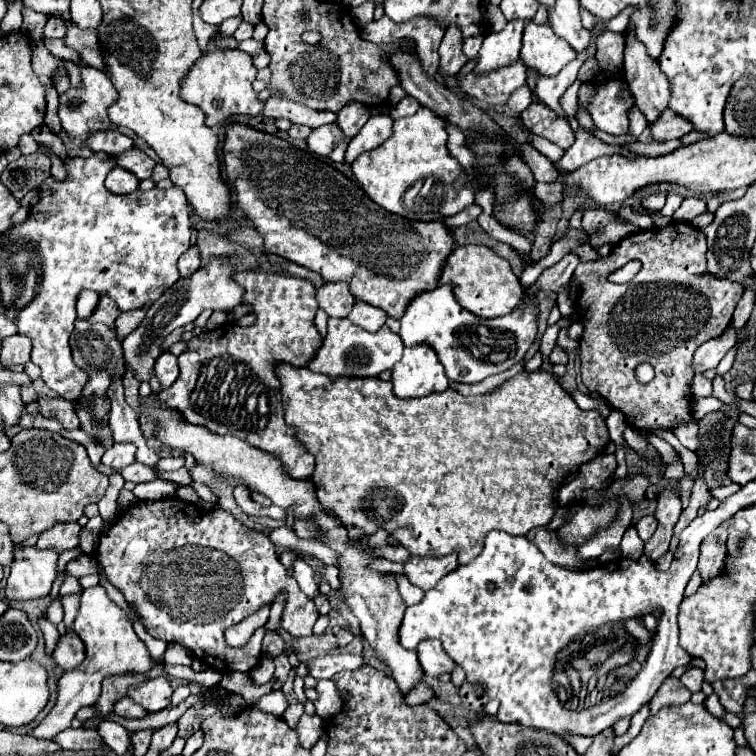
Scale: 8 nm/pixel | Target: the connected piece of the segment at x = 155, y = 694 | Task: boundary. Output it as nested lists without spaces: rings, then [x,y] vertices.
[[[164,677],[150,679],[144,683],[144,687],[136,687],[136,691],[130,691],[128,697],[132,697],[136,703],[140,703],[148,713],[166,709],[172,699],[172,687]]]

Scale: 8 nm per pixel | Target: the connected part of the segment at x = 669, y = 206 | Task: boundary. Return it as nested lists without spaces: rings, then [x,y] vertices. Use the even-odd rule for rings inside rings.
[[[669,193],[667,195],[667,202],[665,207],[663,207],[660,211],[650,211],[648,210],[648,214],[656,214],[663,217],[672,218],[678,207],[680,207],[684,198],[676,193]]]

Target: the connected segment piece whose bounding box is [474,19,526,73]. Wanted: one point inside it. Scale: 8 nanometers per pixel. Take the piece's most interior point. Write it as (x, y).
(499, 49)

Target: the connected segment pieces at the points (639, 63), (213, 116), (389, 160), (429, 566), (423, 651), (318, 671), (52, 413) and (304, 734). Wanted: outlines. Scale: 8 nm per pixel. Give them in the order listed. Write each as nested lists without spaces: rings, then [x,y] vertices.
[[[626,43],[624,51],[624,79],[636,99],[638,109],[652,125],[670,101],[670,85],[658,63],[648,59],[642,43]]]
[[[208,41],[208,51],[188,71],[180,89],[180,97],[186,103],[192,103],[204,111],[208,127],[226,123],[234,115],[260,117],[264,103],[258,99],[258,93],[252,89],[256,73],[258,69],[252,65],[252,57],[248,53],[238,49],[218,49],[212,41]]]
[[[420,107],[416,115],[396,119],[392,127],[392,135],[376,149],[362,153],[352,163],[352,173],[358,179],[364,193],[386,211],[404,215],[406,219],[416,219],[416,221],[442,221],[444,217],[456,215],[474,203],[474,193],[468,187],[460,191],[454,189],[454,181],[462,175],[462,169],[460,169],[460,163],[450,155],[446,147],[446,139],[448,139],[448,133],[444,129],[444,121],[436,117],[430,109]]]
[[[448,553],[444,557],[410,555],[410,559],[402,567],[412,585],[420,587],[422,591],[430,591],[444,575],[458,567],[458,559],[456,553]]]
[[[438,639],[420,641],[416,647],[416,655],[418,655],[424,675],[438,677],[442,673],[452,673],[452,669],[454,669],[452,659],[448,659],[448,655],[444,655],[442,643]]]
[[[332,653],[332,655],[324,655],[324,657],[316,657],[316,659],[308,659],[304,661],[308,675],[314,679],[332,679],[334,673],[346,671],[346,669],[360,669],[364,665],[368,665],[366,657],[360,655],[350,655],[350,653]]]
[[[38,397],[36,403],[38,403],[38,409],[42,415],[58,419],[68,431],[74,431],[80,427],[72,401],[66,401],[62,397]]]
[[[304,713],[296,731],[298,731],[300,745],[306,749],[312,749],[316,745],[316,741],[324,735],[324,719],[318,715],[306,715]]]

